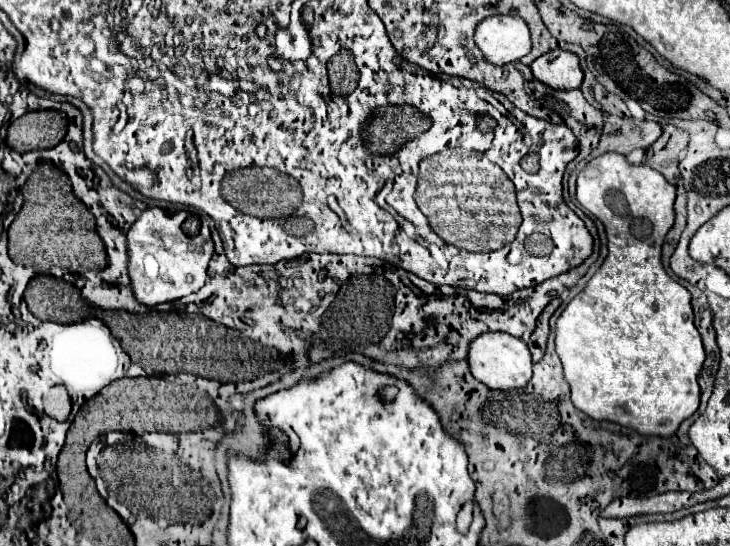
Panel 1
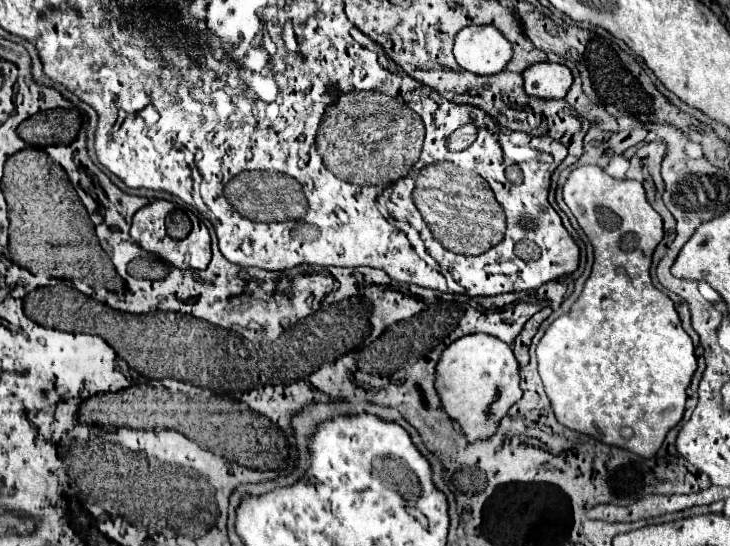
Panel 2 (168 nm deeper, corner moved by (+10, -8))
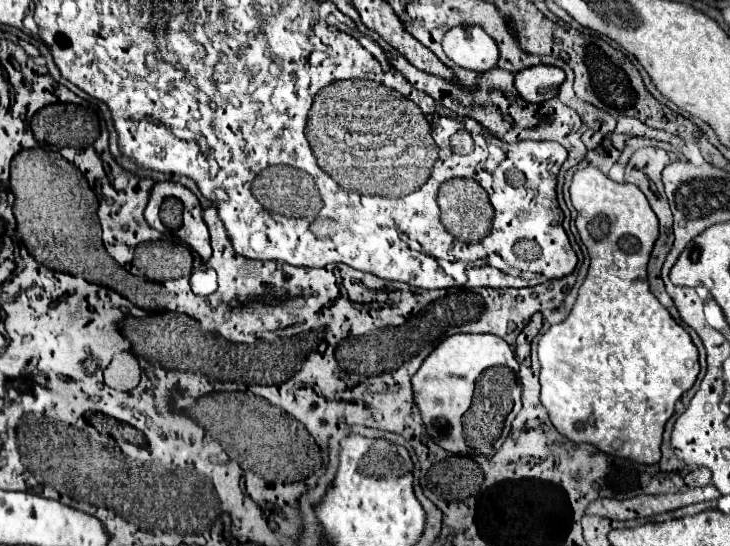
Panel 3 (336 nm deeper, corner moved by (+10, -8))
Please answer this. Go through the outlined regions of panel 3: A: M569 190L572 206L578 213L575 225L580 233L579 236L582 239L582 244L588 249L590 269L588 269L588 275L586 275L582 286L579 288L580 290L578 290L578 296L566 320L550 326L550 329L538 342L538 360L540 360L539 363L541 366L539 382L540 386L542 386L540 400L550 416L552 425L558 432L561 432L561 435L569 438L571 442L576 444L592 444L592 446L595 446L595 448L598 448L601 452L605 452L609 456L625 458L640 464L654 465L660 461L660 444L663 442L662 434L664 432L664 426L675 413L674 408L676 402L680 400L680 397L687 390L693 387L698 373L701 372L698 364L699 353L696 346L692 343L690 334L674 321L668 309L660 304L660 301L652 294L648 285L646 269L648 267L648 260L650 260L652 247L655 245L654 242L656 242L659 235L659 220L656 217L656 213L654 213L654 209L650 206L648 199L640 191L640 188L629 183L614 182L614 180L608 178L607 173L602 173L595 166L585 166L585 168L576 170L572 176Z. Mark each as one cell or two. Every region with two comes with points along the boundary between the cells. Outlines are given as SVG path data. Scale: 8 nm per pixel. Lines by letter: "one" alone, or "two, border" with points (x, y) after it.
A: one

